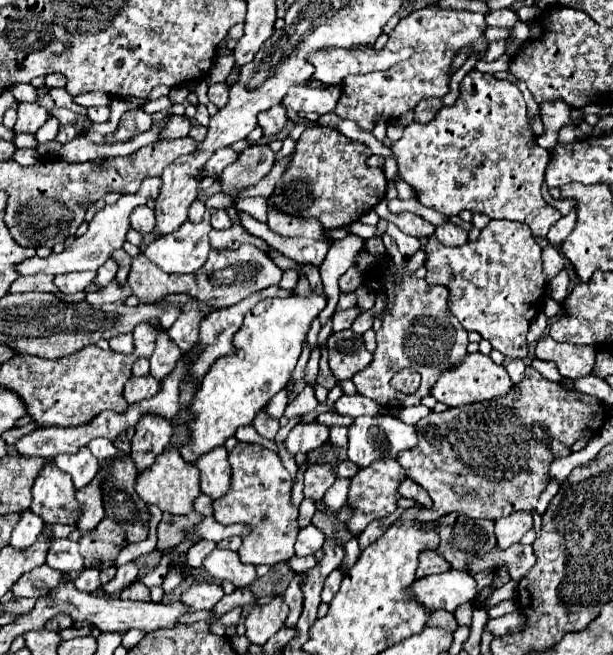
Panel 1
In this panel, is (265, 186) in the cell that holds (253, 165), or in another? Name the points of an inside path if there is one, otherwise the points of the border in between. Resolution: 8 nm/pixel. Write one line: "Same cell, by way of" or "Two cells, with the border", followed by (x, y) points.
Two cells, with the border (235, 199), (243, 189), (255, 185), (263, 177), (266, 177), (271, 172), (271, 169), (273, 169), (274, 164)

